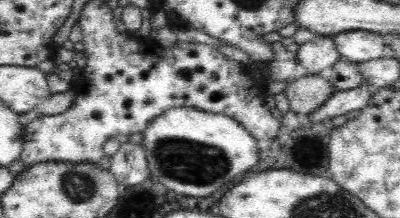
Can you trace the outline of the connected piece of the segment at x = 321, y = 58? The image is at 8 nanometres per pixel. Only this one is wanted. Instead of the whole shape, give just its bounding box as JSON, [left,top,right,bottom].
[296,36,340,75]

